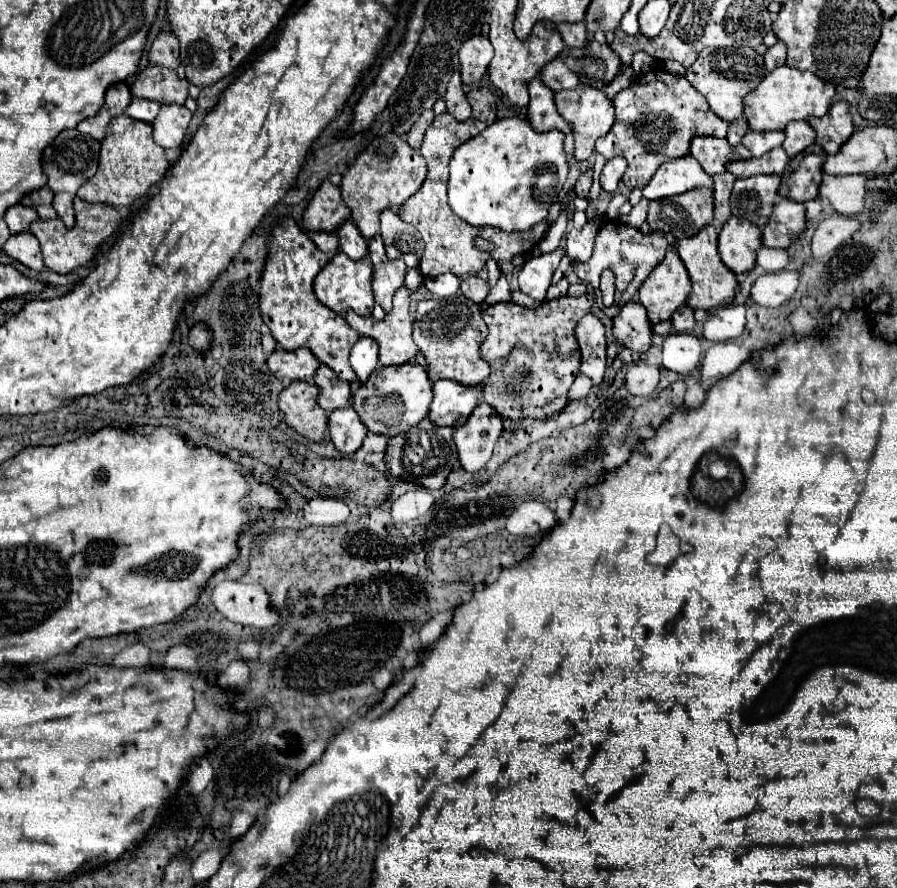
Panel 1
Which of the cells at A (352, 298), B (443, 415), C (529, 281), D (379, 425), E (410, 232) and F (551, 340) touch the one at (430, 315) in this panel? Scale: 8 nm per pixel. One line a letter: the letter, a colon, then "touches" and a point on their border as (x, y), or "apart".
A: apart
B: touches (457, 382)
C: apart
D: touches (428, 375)
E: apart
F: touches (482, 343)

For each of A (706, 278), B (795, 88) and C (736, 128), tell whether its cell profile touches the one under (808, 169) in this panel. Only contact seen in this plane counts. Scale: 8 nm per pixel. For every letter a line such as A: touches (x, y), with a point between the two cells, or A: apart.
A: apart
B: apart
C: apart

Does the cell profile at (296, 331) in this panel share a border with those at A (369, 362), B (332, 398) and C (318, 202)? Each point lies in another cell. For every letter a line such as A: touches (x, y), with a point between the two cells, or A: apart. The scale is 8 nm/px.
A: touches (349, 360)
B: touches (335, 373)
C: touches (303, 227)

